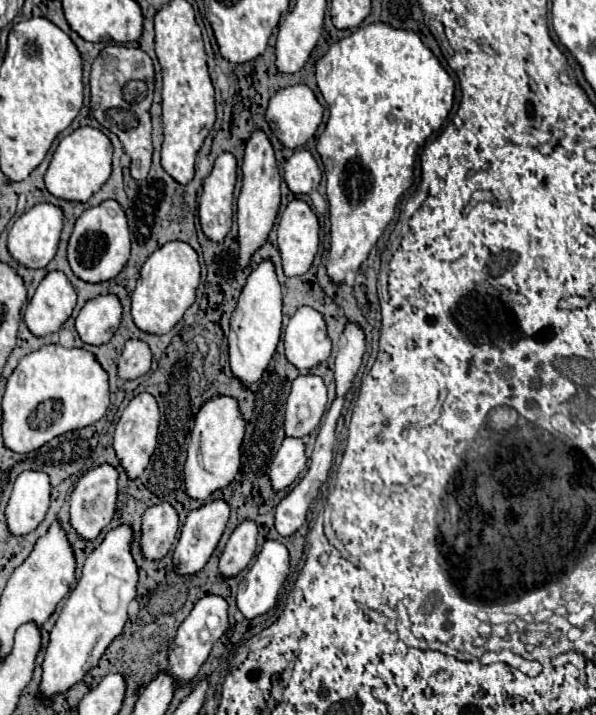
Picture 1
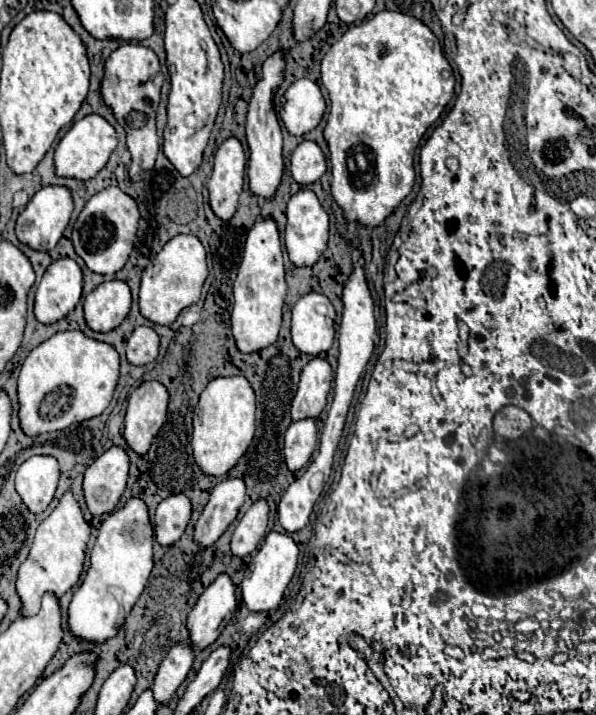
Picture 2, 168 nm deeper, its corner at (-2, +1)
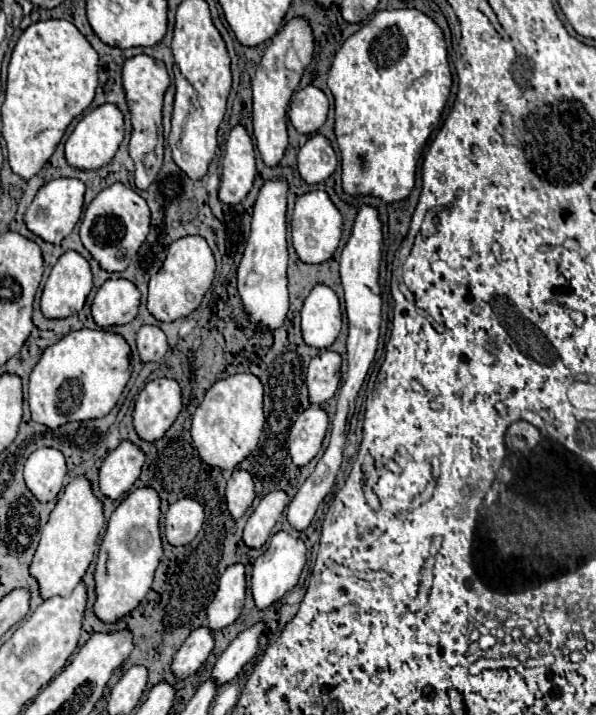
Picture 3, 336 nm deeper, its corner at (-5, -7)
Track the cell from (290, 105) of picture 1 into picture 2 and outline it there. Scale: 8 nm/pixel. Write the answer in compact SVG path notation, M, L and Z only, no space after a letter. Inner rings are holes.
M297 79L281 97L279 117L285 129L295 137L303 137L305 133L313 131L323 113L325 99L321 89L309 79Z

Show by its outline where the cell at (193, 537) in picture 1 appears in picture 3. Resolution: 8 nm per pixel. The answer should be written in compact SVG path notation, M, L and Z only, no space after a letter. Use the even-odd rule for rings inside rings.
M236 469L232 473L232 477L228 479L228 487L226 487L226 505L228 511L232 513L234 519L242 517L244 511L252 505L256 493L254 493L254 481L252 475L244 469Z

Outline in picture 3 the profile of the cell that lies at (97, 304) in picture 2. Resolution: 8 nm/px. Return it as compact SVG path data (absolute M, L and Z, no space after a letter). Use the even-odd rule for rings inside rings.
M108 279L96 293L92 317L98 327L130 323L140 305L140 291L128 279Z

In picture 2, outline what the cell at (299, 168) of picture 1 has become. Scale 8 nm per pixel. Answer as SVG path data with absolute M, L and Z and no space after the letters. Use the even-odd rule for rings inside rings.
M303 141L297 145L291 157L291 175L299 185L311 185L321 179L321 175L327 171L325 155L321 153L319 145L313 141Z

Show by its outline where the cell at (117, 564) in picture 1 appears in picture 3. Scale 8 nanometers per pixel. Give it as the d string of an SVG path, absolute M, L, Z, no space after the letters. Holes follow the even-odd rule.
M140 487L128 493L128 497L116 507L108 519L106 535L100 543L98 565L96 565L96 605L94 613L114 623L130 613L148 593L154 571L162 557L160 539L160 495L152 487Z

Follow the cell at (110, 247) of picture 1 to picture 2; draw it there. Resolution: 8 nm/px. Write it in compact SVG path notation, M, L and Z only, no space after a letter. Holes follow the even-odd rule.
M107 187L99 193L95 193L83 211L79 213L75 225L73 225L73 247L75 253L85 261L85 265L99 275L113 275L129 259L129 253L133 249L135 235L137 235L137 221L139 211L133 197L123 193L119 187Z

